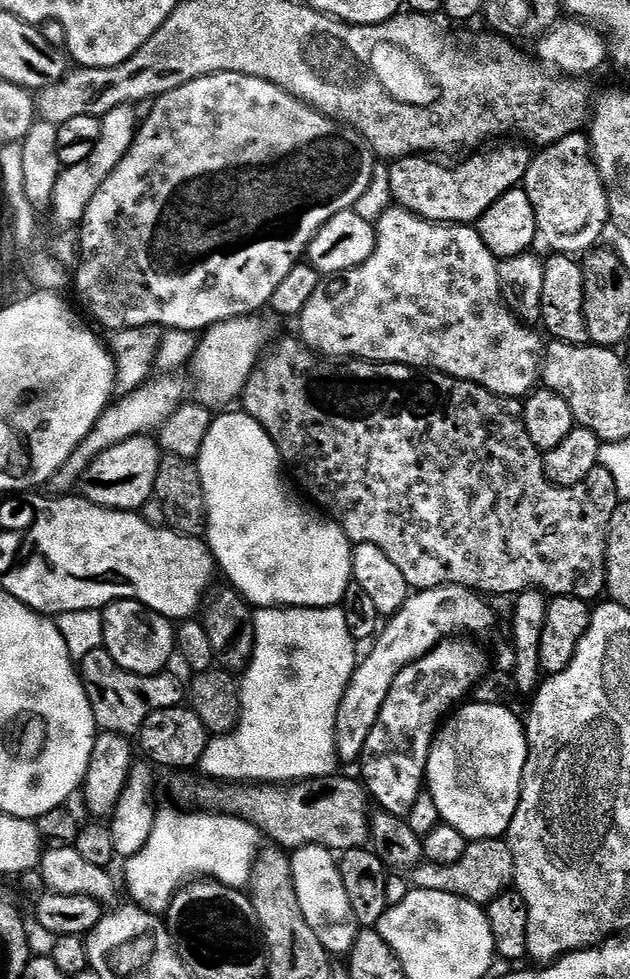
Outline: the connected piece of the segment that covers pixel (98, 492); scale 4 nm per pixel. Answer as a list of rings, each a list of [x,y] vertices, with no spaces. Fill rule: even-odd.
[[[137,437],[127,444],[111,448],[95,461],[94,468],[101,472],[101,476],[89,482],[87,499],[115,512],[140,512],[156,496],[161,459],[162,449],[152,438]]]

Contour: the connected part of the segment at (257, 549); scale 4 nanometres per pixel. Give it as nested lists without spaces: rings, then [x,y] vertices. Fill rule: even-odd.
[[[243,410],[217,415],[204,439],[198,457],[198,471],[208,500],[206,543],[216,557],[219,571],[228,575],[233,584],[229,585],[249,605],[257,609],[335,608],[341,603],[340,599],[348,592],[348,584],[350,588],[353,583],[353,541],[335,520],[313,510],[303,499],[295,500],[288,493],[284,485],[285,469],[276,443],[254,417]]]

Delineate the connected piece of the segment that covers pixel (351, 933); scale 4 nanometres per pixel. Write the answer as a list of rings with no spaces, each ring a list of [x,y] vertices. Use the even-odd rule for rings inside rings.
[[[308,844],[305,848],[295,849],[290,859],[298,904],[302,906],[302,914],[306,914],[306,922],[310,922],[310,930],[314,930],[318,942],[322,942],[324,952],[350,953],[362,928],[356,923],[356,915],[350,906],[350,894],[346,892],[337,857],[329,848]]]

